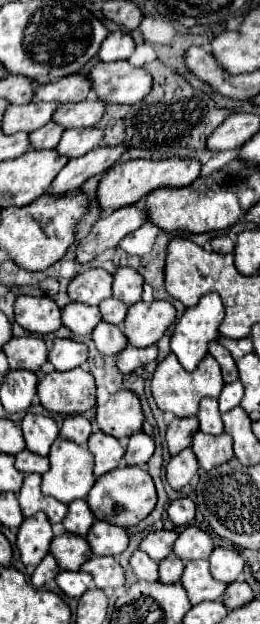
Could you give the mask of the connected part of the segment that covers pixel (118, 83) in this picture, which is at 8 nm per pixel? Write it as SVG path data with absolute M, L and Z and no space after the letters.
M128 60L98 62L90 72L90 80L96 96L108 104L136 104L148 96L148 90L152 90L152 74L138 66L132 66Z

